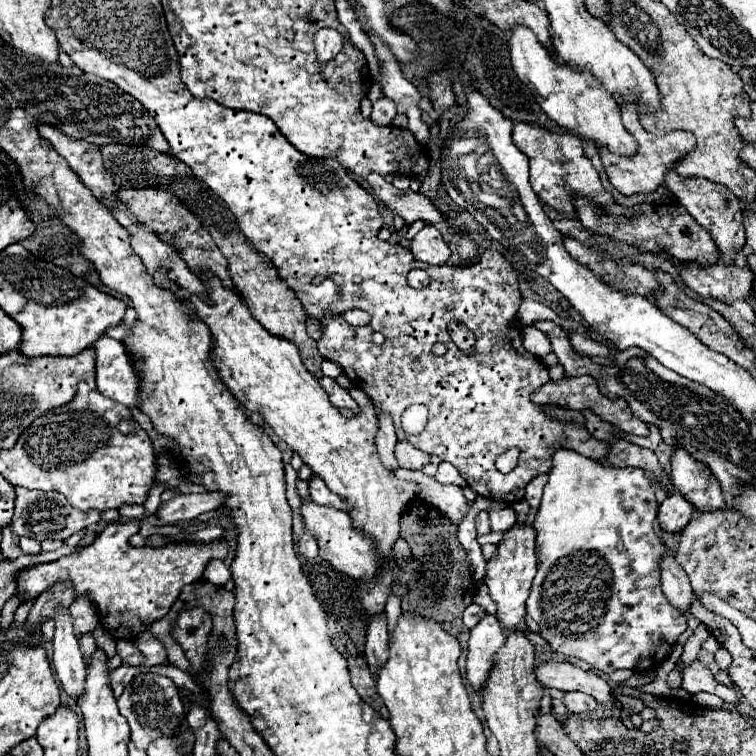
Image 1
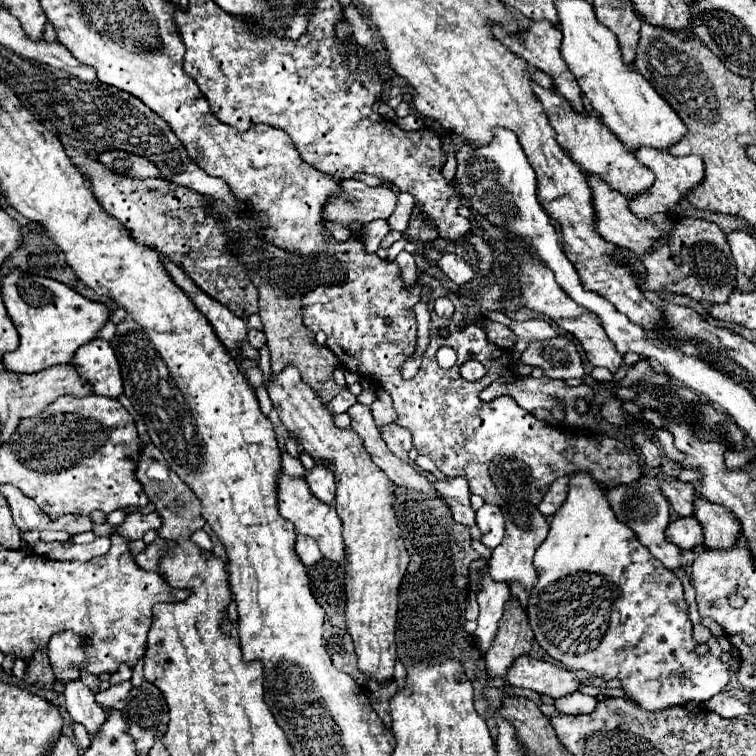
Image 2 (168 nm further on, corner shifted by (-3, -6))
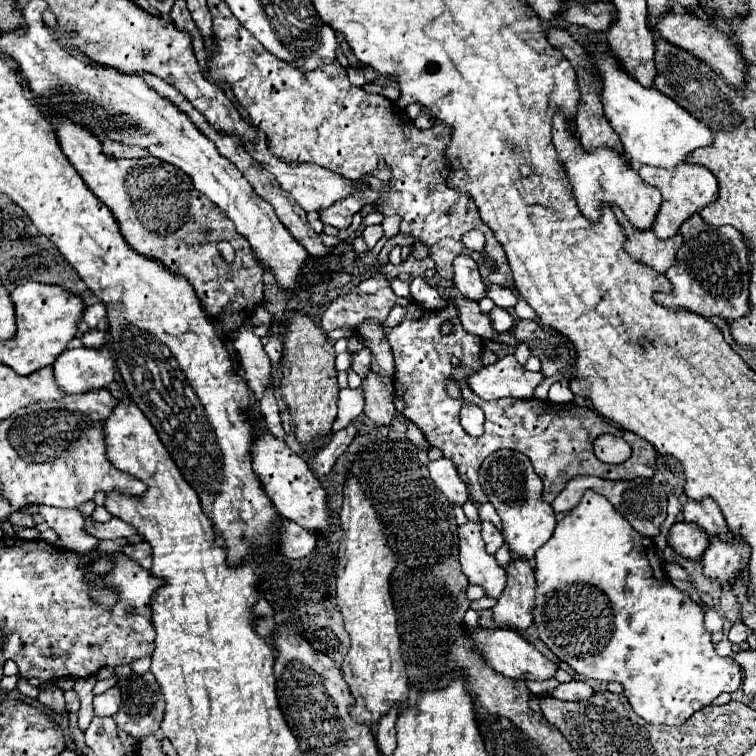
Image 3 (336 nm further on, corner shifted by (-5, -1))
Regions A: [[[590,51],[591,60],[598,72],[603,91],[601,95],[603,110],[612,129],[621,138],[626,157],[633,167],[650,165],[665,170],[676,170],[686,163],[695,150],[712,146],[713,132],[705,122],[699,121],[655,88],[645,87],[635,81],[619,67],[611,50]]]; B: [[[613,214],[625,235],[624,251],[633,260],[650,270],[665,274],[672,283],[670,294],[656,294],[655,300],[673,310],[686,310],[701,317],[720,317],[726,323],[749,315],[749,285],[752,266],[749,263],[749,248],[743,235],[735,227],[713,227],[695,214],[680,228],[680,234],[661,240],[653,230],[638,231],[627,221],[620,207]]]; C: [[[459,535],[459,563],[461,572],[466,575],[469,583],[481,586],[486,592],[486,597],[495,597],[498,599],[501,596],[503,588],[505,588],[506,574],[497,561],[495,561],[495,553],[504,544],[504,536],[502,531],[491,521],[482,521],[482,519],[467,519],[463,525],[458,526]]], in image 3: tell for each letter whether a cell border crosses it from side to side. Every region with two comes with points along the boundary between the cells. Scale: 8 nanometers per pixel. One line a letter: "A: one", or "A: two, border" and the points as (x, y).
A: one
B: two, border (680, 234), (682, 237), (681, 246), (676, 252), (675, 261), (666, 273)
C: two, border (482, 521), (482, 540), (485, 549), (492, 555)

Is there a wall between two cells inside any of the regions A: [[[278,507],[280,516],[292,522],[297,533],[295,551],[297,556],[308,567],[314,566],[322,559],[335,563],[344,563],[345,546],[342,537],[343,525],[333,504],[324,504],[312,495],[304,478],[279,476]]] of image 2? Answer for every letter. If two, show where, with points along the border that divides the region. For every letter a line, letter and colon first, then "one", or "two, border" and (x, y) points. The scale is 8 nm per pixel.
A: two, border (298, 535), (309, 536), (317, 544), (323, 557)

